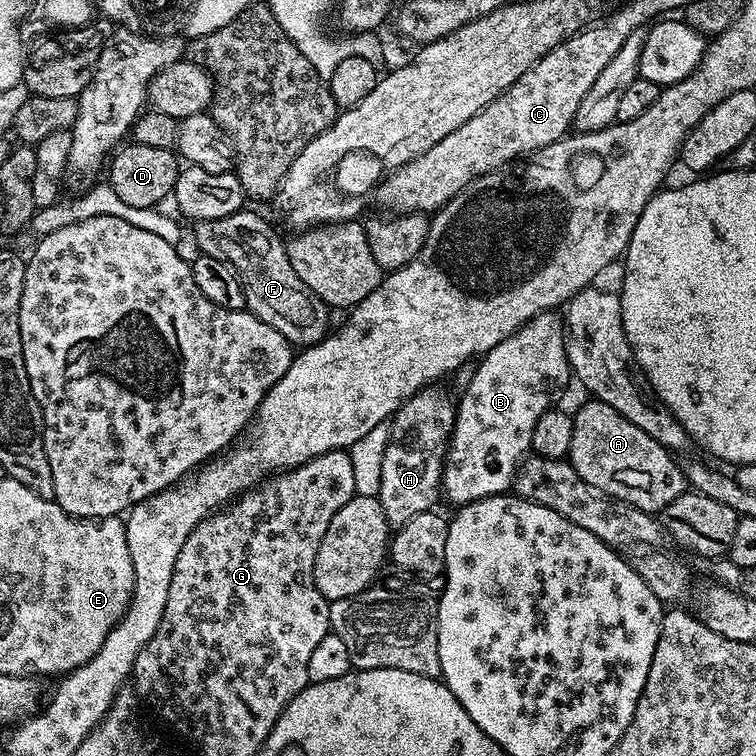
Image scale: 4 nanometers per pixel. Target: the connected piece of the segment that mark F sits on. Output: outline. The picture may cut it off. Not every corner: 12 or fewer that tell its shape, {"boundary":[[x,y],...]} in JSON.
{"boundary":[[258,213],[195,221],[234,266],[244,308],[293,346],[330,331],[328,305]]}

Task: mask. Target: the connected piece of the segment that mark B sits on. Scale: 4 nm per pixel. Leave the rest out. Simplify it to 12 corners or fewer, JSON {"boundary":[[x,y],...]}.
{"boundary":[[536,316],[475,365],[444,457],[453,506],[507,493],[568,383]]}

